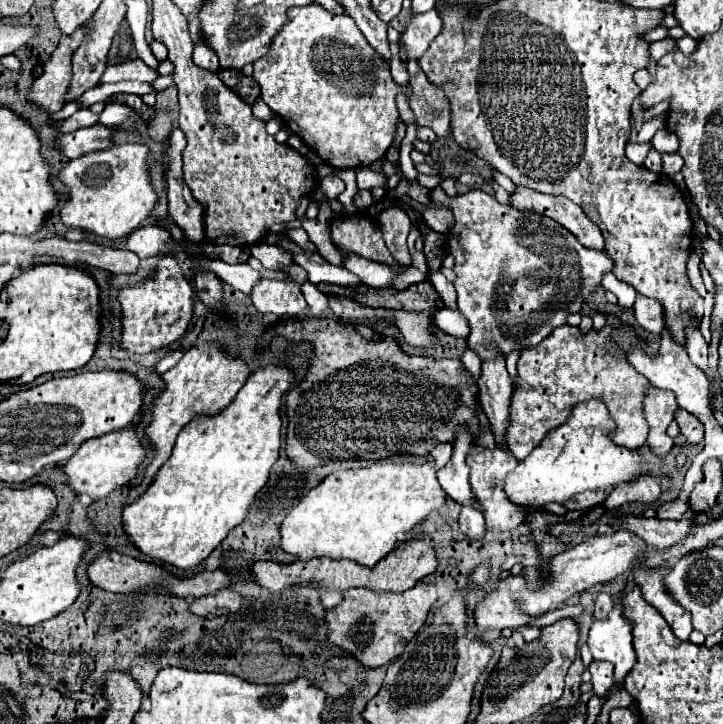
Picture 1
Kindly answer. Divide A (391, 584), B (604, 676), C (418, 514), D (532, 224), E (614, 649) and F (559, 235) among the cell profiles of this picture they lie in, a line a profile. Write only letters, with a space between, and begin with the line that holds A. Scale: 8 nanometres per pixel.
A
B
C
D F
E

